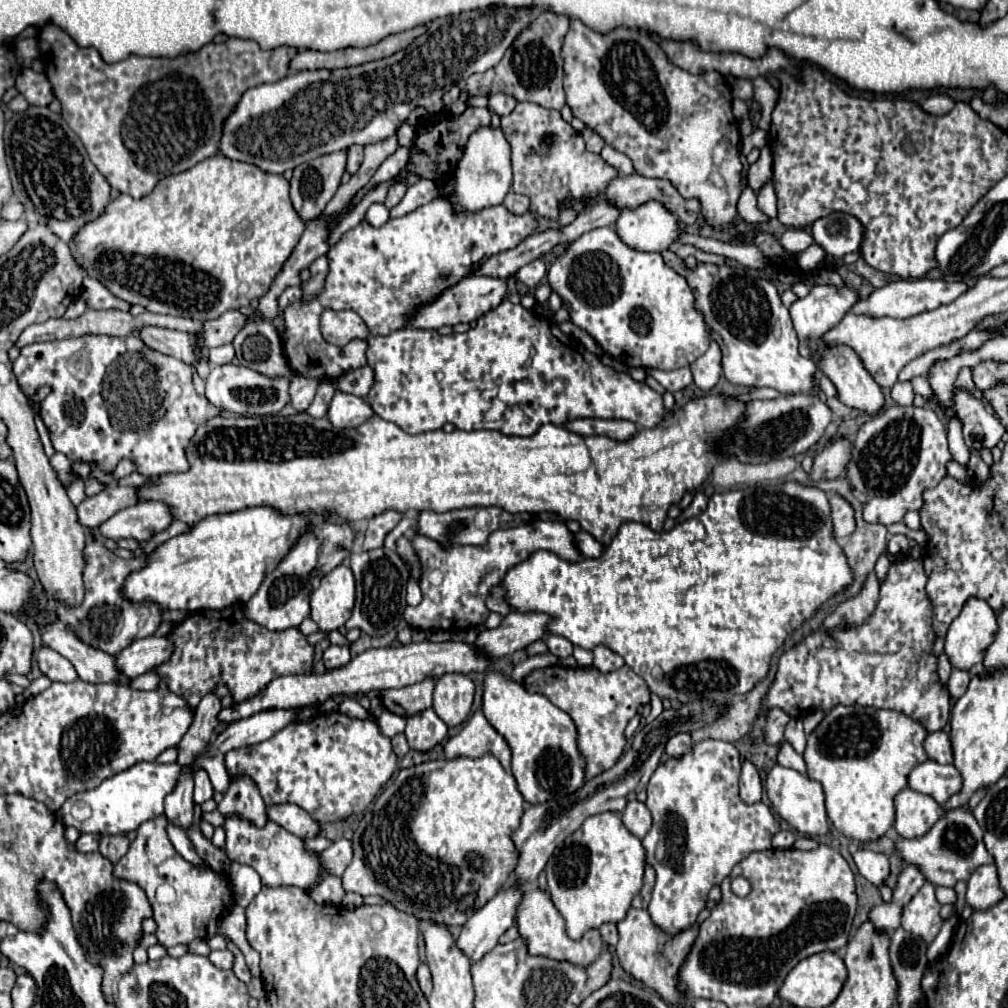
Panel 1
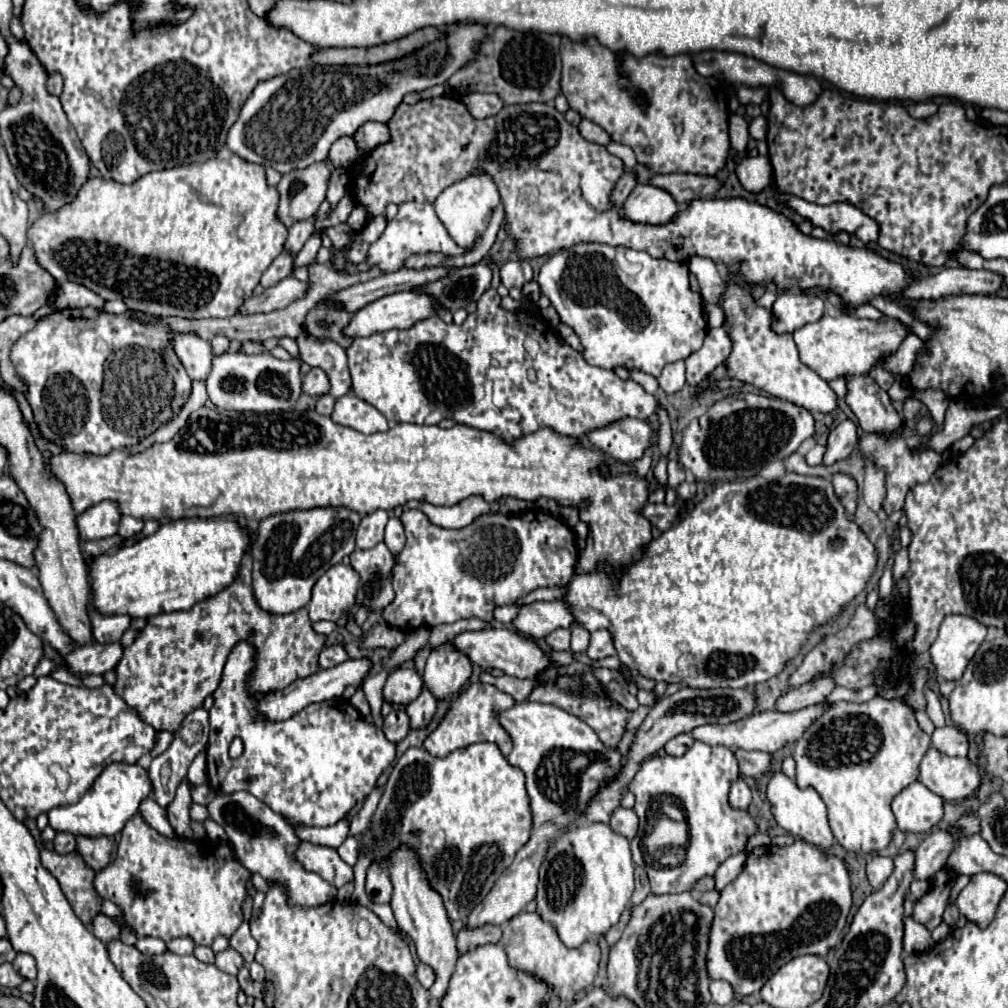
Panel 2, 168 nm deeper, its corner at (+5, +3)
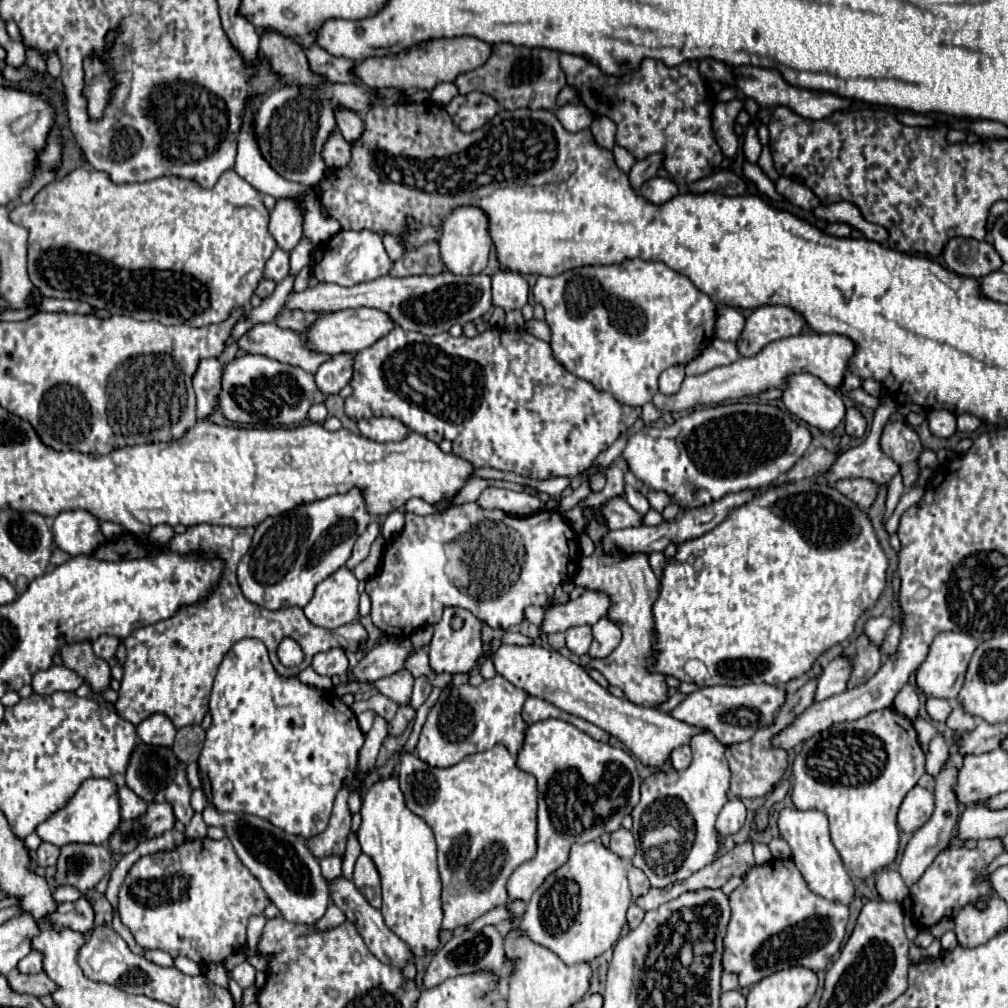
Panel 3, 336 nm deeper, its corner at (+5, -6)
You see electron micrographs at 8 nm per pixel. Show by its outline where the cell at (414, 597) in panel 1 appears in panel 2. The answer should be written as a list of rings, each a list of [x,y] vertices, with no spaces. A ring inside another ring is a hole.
[[[390,517],[388,525],[386,525],[386,535],[384,535],[384,543],[388,545],[390,553],[394,557],[398,557],[406,545],[406,537],[404,537],[404,527],[400,523],[400,519]]]

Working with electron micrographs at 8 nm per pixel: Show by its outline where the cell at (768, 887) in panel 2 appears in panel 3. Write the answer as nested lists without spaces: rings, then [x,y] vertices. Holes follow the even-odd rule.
[[[770,860],[762,866],[754,866],[744,876],[744,882],[730,894],[730,908],[732,918],[728,924],[728,934],[724,938],[724,970],[736,970],[740,976],[740,986],[752,986],[760,982],[760,978],[766,978],[768,974],[774,974],[776,970],[790,968],[790,966],[804,966],[812,972],[820,972],[826,968],[830,956],[840,952],[840,944],[844,938],[846,922],[848,922],[848,906],[828,902],[826,898],[820,898],[818,894],[810,892],[808,884],[804,882],[802,874],[794,866],[794,862],[788,860]]]

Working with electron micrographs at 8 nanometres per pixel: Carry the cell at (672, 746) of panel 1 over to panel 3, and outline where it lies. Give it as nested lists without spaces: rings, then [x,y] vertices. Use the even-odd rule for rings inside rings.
[[[680,746],[680,748],[676,748],[676,750],[672,752],[672,756],[670,756],[670,762],[672,762],[672,766],[674,766],[676,770],[688,768],[688,766],[690,766],[690,760],[692,760],[692,750],[690,750],[690,746]]]

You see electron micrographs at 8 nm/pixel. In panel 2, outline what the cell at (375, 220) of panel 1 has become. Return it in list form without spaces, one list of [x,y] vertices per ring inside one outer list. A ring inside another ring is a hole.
[[[356,205],[354,207],[354,211],[352,211],[352,215],[350,215],[350,219],[348,219],[348,225],[354,229],[354,231],[360,231],[360,229],[364,229],[364,225],[366,225],[366,221],[368,221],[368,209],[364,209],[362,205]]]

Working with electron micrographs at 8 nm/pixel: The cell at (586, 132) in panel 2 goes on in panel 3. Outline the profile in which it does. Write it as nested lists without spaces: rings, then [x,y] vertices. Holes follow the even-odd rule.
[[[608,116],[596,118],[596,120],[592,122],[590,130],[592,130],[598,146],[604,146],[604,148],[612,150],[612,146],[614,146],[614,134],[616,134],[616,124],[614,124]]]

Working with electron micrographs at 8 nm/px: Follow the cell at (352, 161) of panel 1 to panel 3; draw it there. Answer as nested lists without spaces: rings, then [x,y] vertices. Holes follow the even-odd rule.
[[[334,128],[328,136],[328,140],[324,142],[322,158],[330,170],[338,170],[338,168],[344,168],[348,164],[350,144],[344,140],[344,136],[340,134],[338,128]]]

